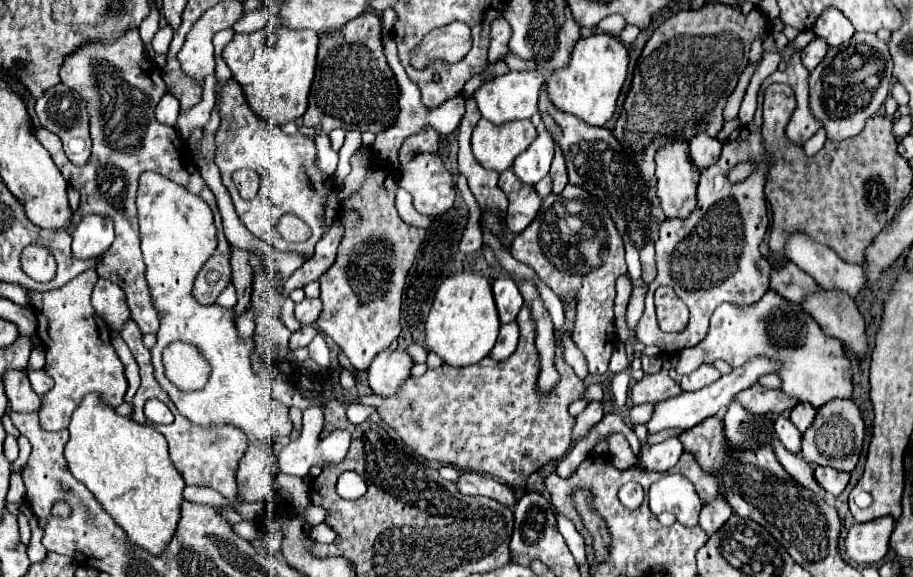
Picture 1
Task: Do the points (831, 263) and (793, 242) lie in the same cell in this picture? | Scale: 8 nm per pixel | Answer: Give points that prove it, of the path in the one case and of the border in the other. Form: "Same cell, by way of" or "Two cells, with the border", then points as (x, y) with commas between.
Same cell, by way of (812, 259)

